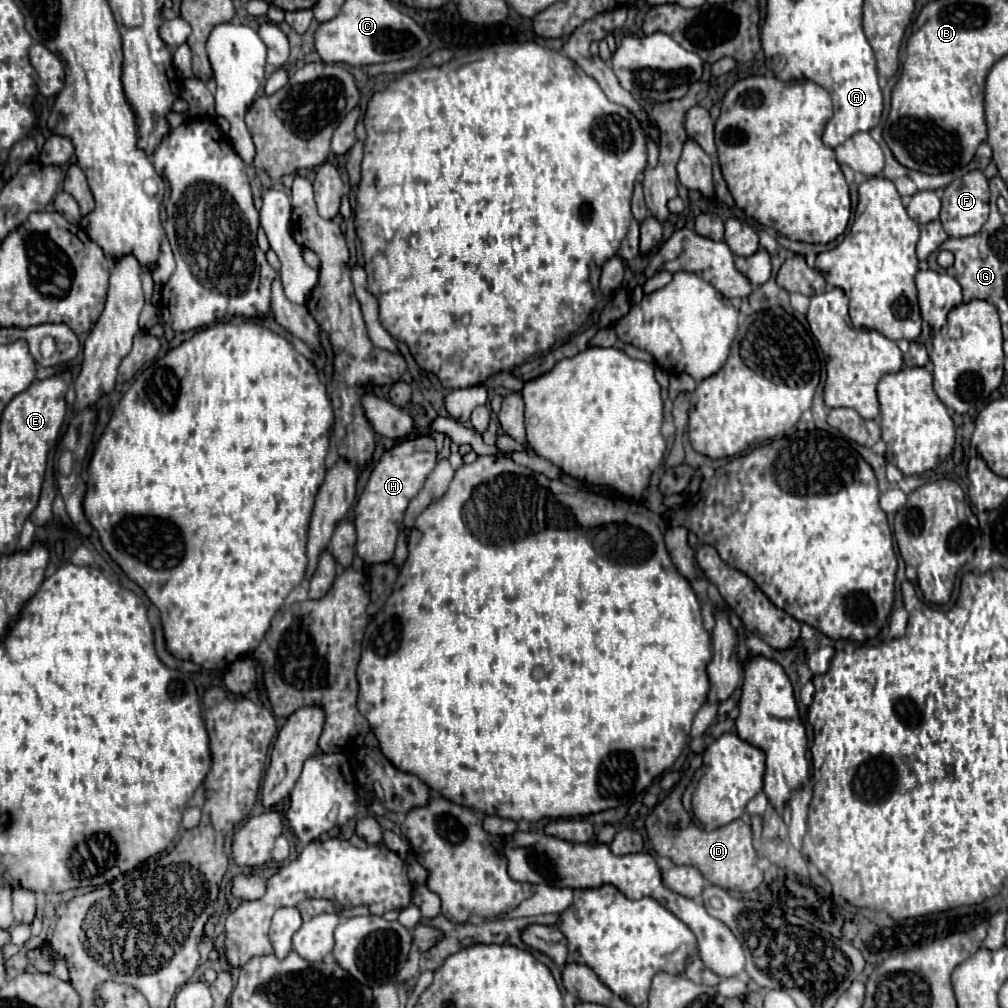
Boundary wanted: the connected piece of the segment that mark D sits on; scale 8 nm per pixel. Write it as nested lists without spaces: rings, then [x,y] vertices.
[[[675,787],[645,819],[647,835],[657,855],[669,857],[675,865],[693,865],[699,873],[717,887],[729,891],[753,891],[763,881],[763,871],[757,867],[751,827],[737,819],[715,831],[697,827],[681,805],[681,787]]]

